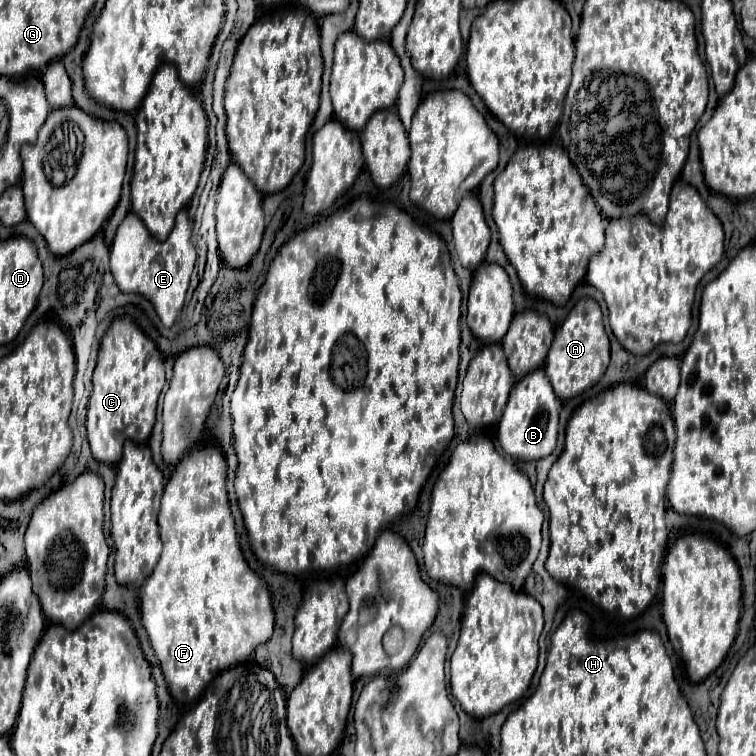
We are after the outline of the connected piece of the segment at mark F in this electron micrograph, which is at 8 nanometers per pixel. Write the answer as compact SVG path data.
M197 446L175 464L165 484L159 512L163 552L153 572L139 588L141 620L159 658L165 682L171 696L185 704L197 702L217 672L245 662L253 654L253 648L267 642L273 634L273 594L267 582L247 566L241 554L235 522L229 510L225 478L227 462L219 446Z

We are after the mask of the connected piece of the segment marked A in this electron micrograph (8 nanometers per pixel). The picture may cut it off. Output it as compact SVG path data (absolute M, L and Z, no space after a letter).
M589 296L581 298L569 312L567 320L555 332L555 340L545 362L547 378L551 380L555 394L561 400L567 400L599 382L599 378L607 370L607 364L609 364L609 338L603 328L601 306Z

